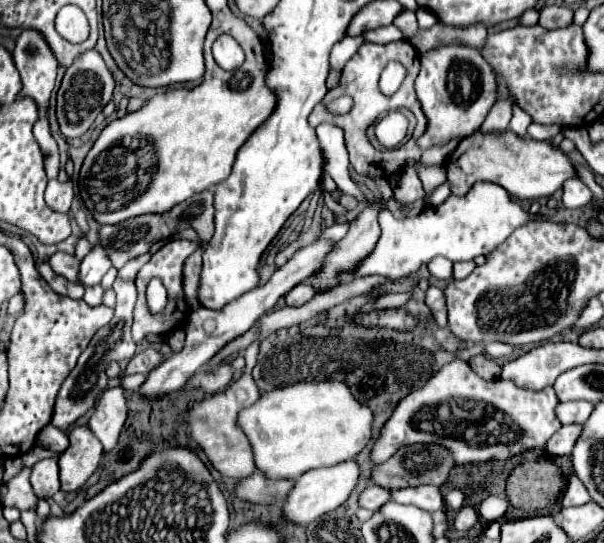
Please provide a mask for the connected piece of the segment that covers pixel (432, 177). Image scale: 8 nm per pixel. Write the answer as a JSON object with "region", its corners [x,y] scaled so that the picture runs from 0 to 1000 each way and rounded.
{"region":[[[712,306],[712,309],[692,309],[692,324],[699,331],[699,343],[705,357],[715,357],[728,339],[738,335],[735,328],[735,306]]]}

